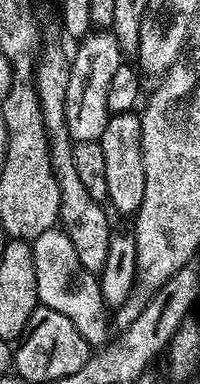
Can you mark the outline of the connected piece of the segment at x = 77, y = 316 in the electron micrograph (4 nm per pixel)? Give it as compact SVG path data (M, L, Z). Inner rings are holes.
M53 229L31 240L34 253L34 274L38 277L40 306L49 307L67 317L82 337L86 337L89 348L99 349L109 342L110 308L104 302L99 278L78 261L78 249L62 229Z

